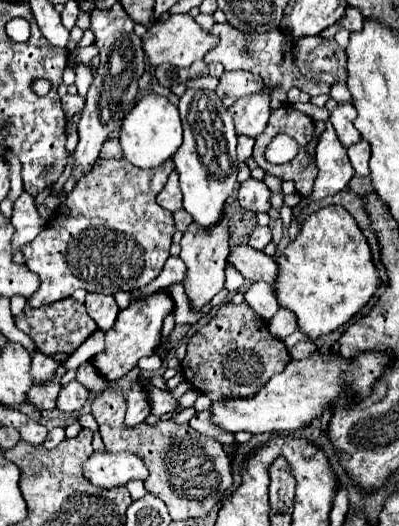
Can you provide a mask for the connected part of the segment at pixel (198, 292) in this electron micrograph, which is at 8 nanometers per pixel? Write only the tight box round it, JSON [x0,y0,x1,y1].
[181,216,229,312]

